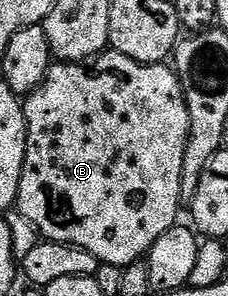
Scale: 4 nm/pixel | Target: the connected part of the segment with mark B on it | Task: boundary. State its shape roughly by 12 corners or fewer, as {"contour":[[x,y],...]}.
{"contour":[[57,61],[22,102],[16,206],[139,263],[182,205],[171,65]]}

